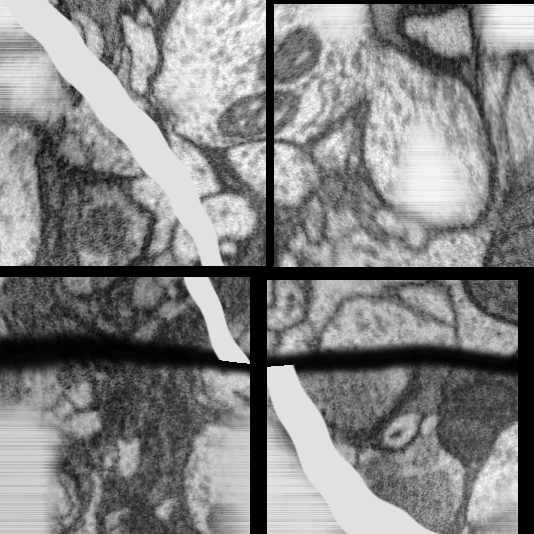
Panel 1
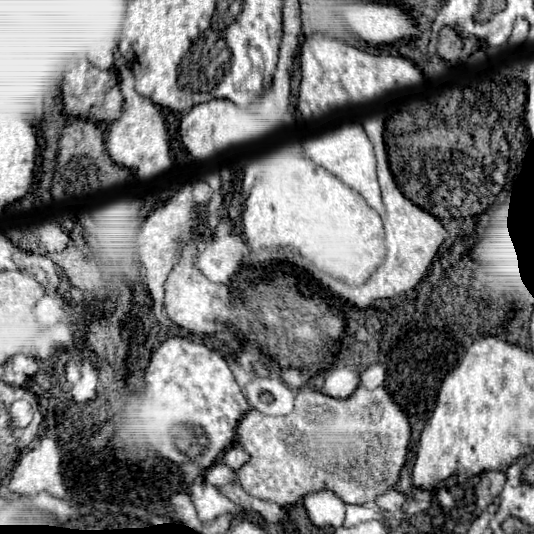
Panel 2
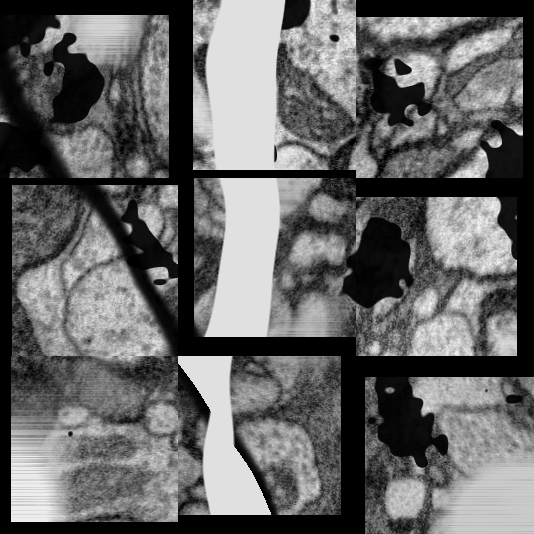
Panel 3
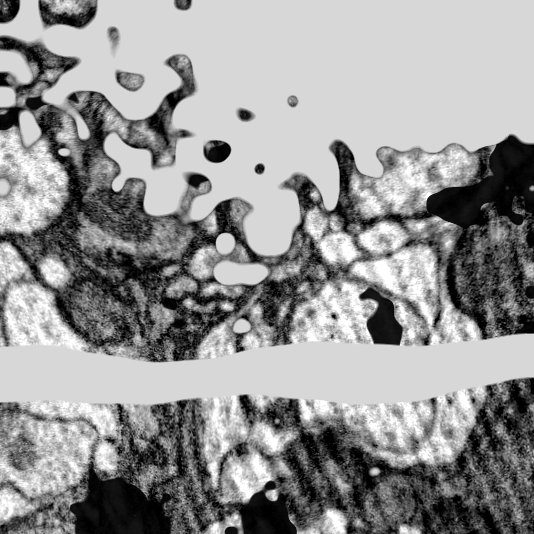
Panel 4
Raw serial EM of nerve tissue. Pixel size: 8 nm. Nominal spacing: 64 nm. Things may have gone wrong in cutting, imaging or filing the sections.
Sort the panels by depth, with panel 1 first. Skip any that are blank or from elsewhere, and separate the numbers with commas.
1, 2, 4, 3

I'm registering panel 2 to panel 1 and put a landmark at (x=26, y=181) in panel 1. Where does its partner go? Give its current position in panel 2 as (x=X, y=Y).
(x=14, y=133)

